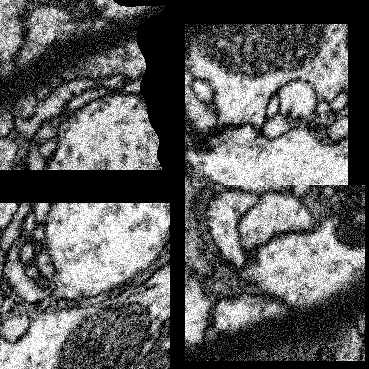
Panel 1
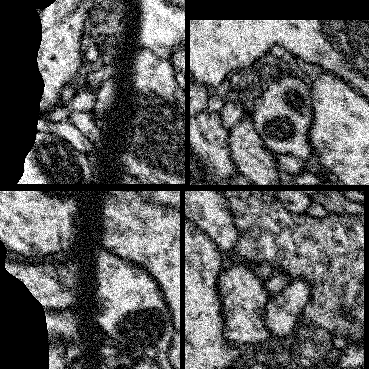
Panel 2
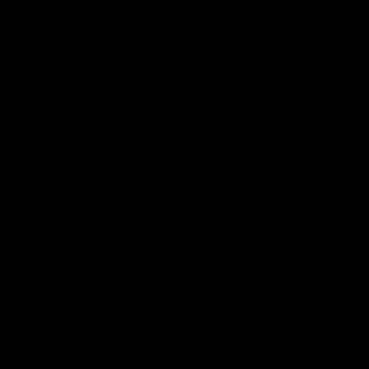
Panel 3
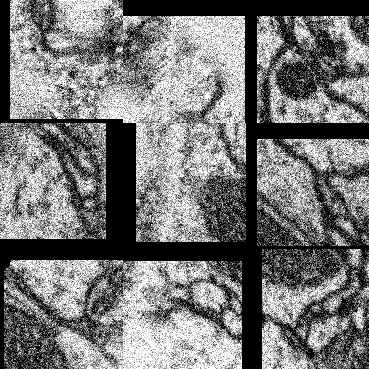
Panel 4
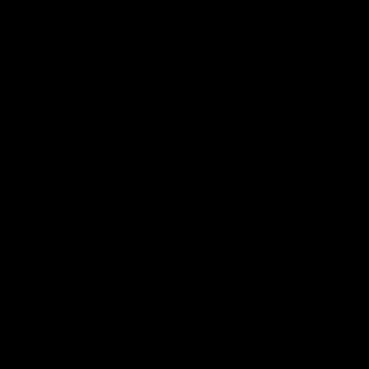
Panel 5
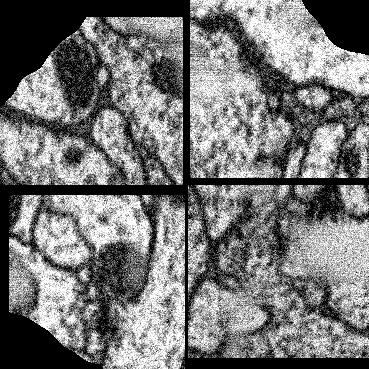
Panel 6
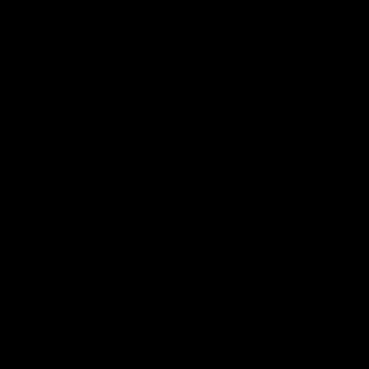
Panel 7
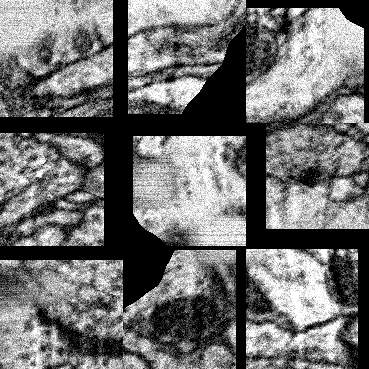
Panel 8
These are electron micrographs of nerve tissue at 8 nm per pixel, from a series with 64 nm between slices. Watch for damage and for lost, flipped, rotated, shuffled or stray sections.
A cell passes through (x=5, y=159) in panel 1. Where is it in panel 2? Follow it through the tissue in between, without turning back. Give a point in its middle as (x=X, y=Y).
(x=254, y=162)

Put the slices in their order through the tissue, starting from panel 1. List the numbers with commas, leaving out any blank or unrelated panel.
1, 4, 2, 6, 8

